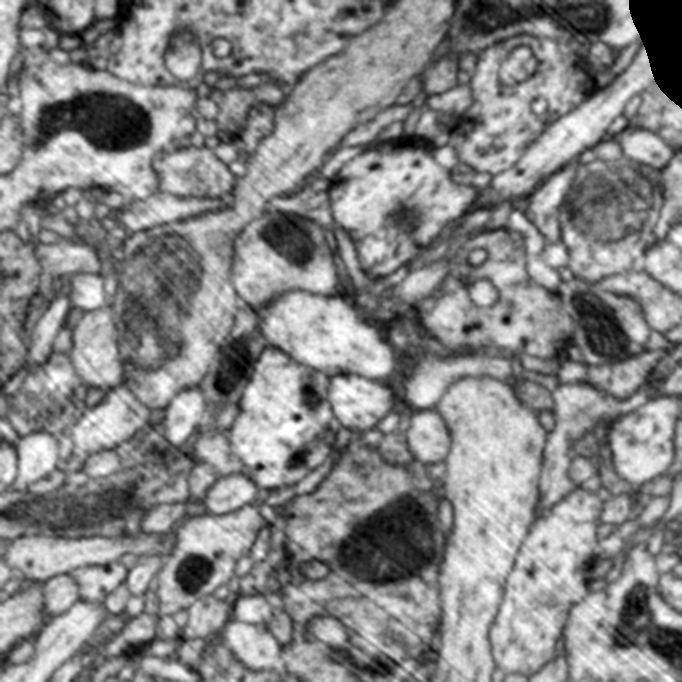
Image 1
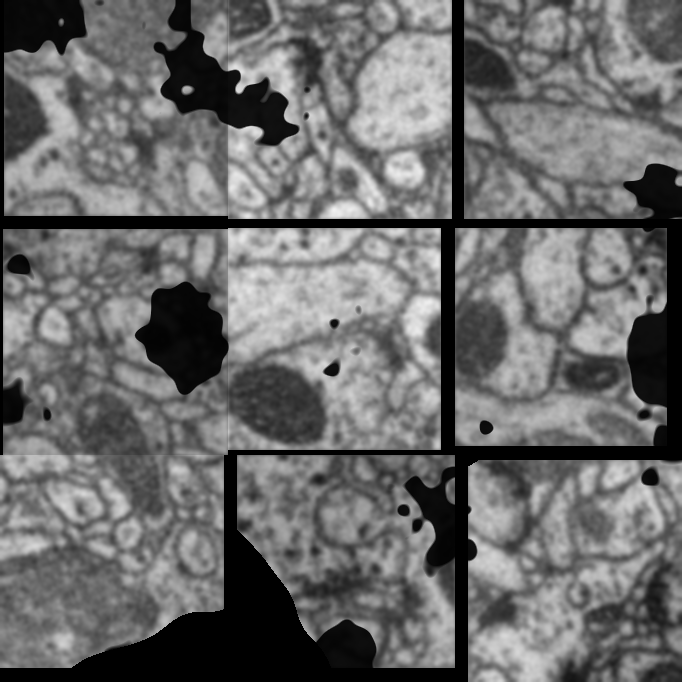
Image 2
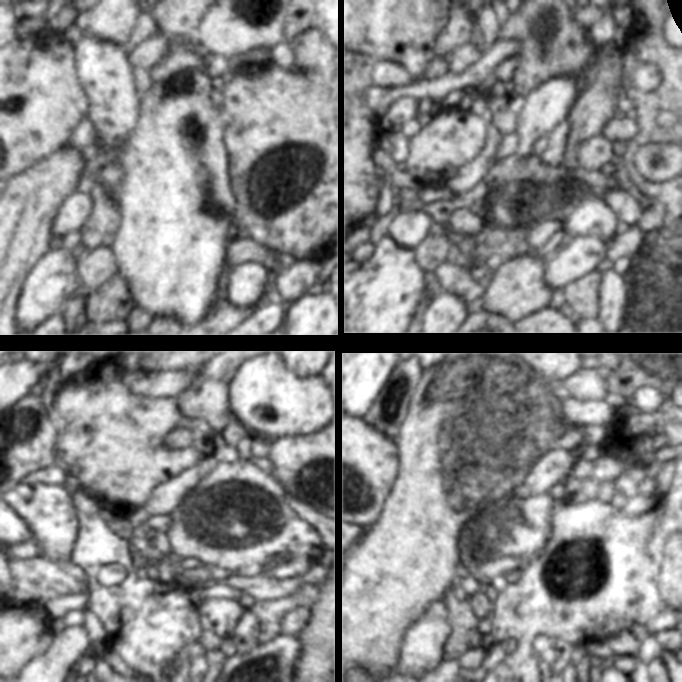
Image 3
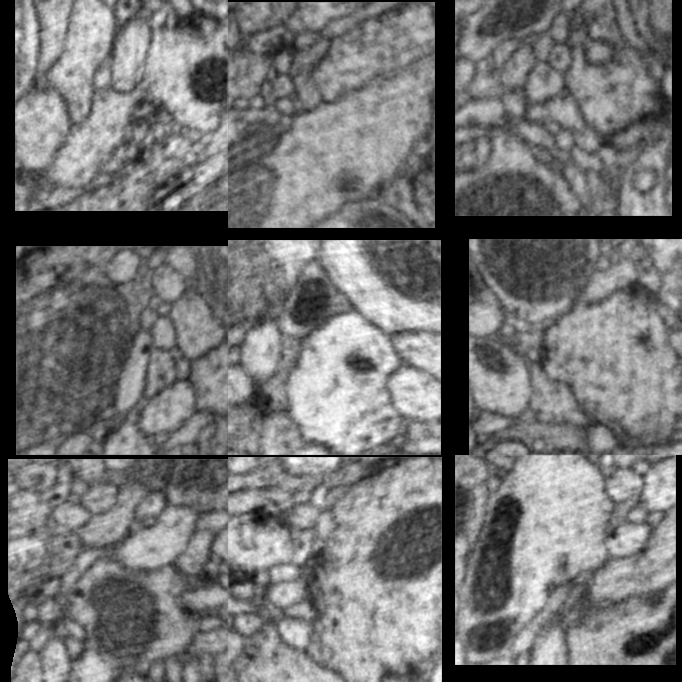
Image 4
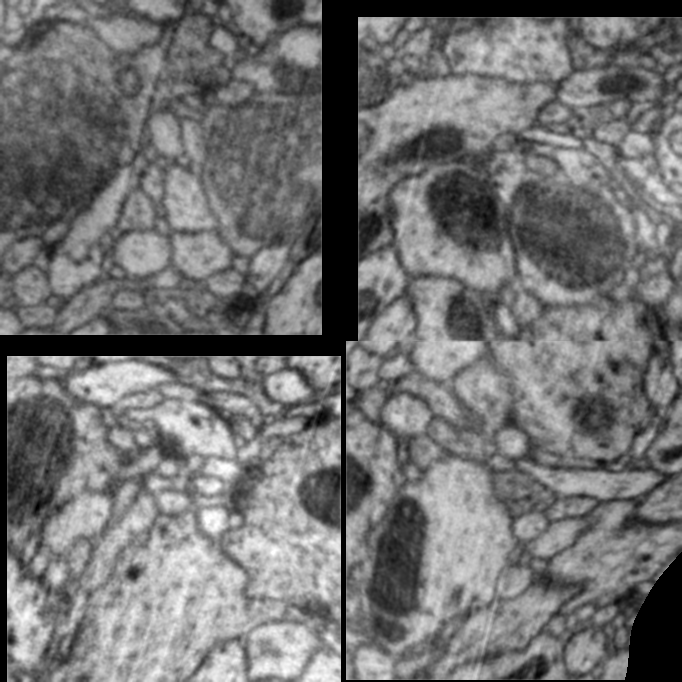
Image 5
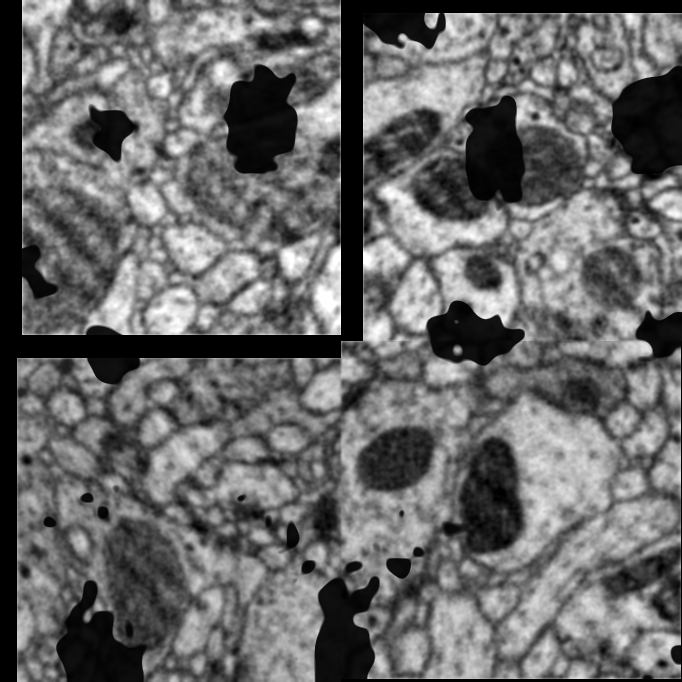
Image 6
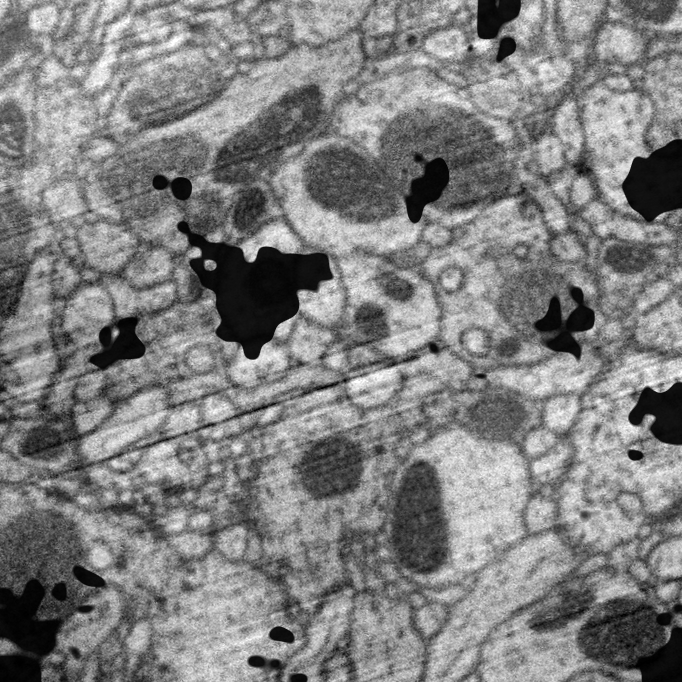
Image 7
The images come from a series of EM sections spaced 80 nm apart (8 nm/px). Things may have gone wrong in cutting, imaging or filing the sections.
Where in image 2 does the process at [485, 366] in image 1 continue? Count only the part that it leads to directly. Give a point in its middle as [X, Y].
[350, 175]

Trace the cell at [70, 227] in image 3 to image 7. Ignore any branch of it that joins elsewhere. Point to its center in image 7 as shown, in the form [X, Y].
[541, 514]

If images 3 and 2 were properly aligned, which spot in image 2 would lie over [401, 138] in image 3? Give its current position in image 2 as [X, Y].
[138, 285]

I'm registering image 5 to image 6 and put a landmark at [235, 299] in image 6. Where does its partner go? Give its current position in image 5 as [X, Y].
[208, 271]

